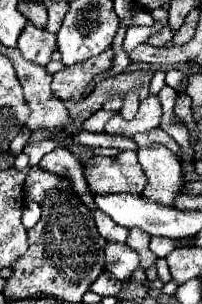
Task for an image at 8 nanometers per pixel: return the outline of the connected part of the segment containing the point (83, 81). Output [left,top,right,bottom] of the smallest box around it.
[51,48,115,100]

